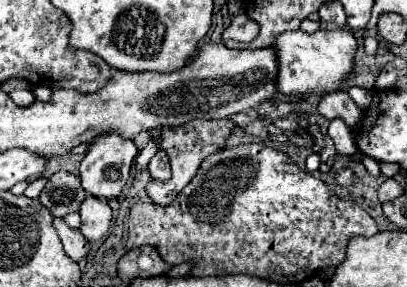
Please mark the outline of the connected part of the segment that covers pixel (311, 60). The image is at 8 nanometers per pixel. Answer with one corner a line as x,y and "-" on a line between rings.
319,29
315,33
285,31
273,41
277,53
277,91
287,95
315,95
323,91
335,91
345,75
353,71
353,57
357,41
349,29

